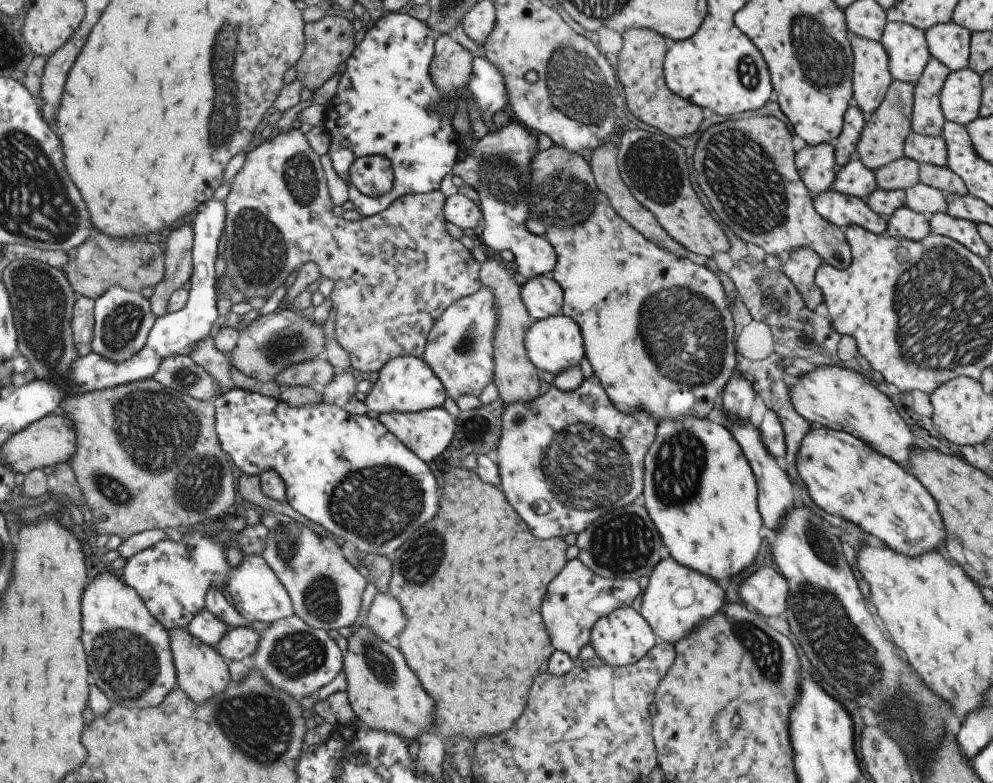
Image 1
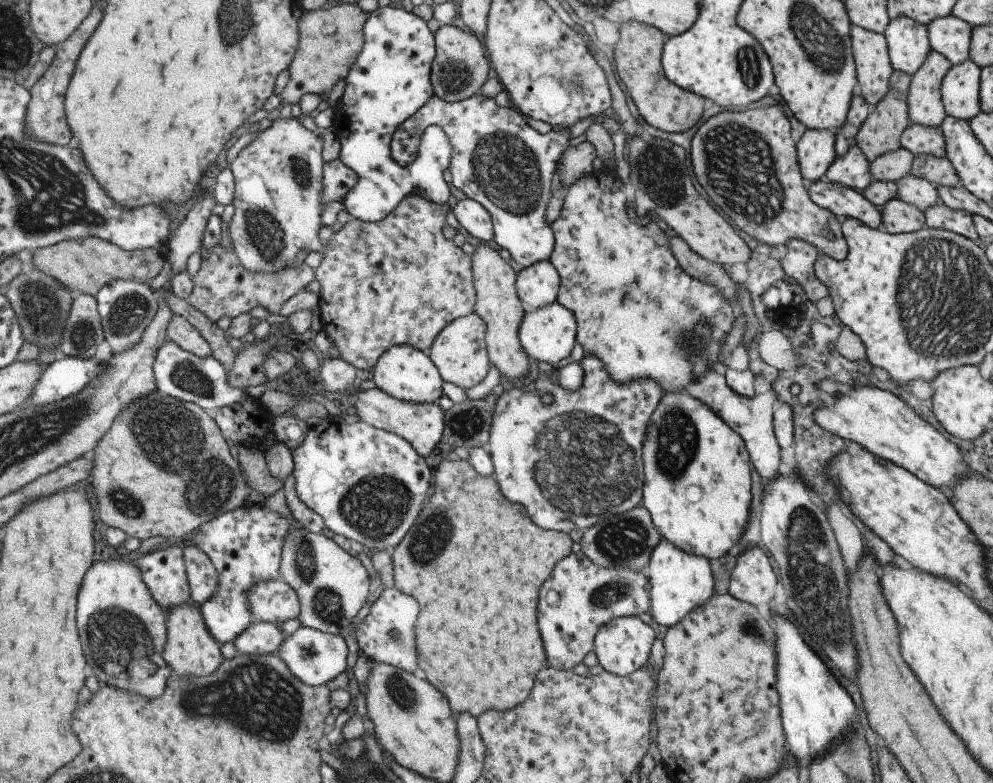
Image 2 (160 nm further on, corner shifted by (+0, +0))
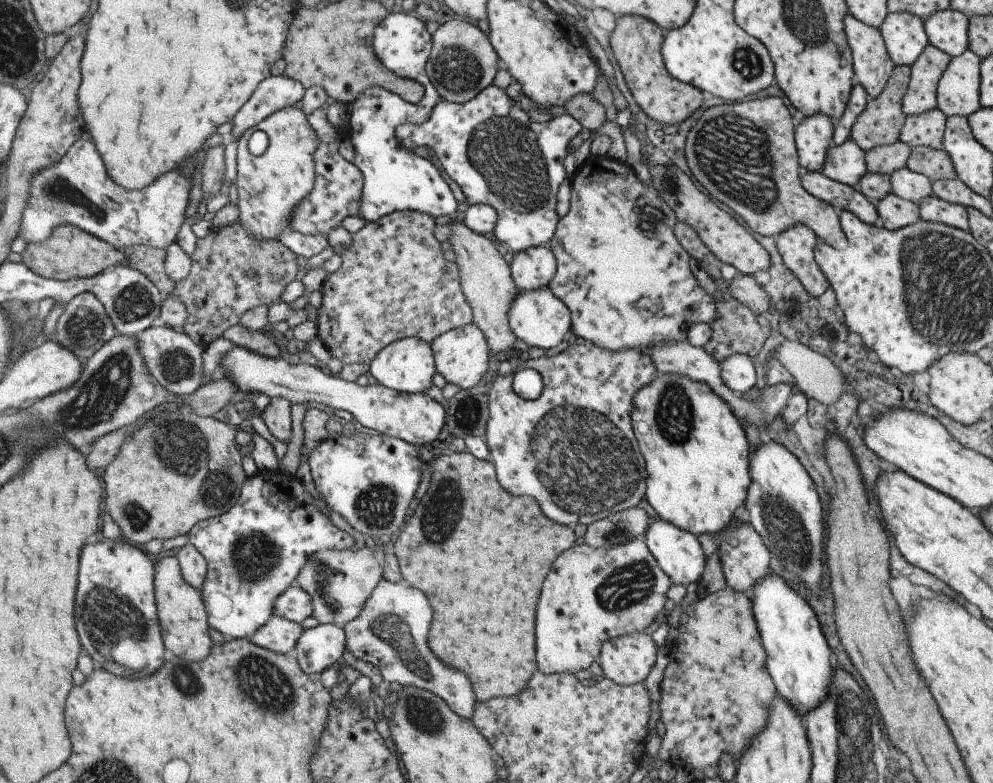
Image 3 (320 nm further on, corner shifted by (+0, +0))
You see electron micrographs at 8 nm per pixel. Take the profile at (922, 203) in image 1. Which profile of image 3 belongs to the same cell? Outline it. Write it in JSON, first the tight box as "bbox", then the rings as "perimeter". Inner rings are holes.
{"bbox":[889,167,932,205],"perimeter":[[[906,167],[895,170],[889,177],[889,181],[892,194],[916,205],[923,198],[932,195],[931,181],[924,175],[907,170]]]}

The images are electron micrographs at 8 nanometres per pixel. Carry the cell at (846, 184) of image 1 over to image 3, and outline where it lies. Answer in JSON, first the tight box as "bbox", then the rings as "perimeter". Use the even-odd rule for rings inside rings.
{"bbox":[820,139,866,188],"perimeter":[[[847,139],[839,146],[827,146],[820,170],[826,178],[856,188],[866,172],[864,152],[855,145],[855,142]]]}

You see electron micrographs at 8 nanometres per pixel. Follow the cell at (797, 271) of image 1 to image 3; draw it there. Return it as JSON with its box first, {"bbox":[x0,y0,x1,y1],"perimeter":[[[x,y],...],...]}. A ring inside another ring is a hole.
{"bbox":[775,224,829,299],"perimeter":[[[793,224],[777,234],[775,241],[777,253],[785,268],[797,278],[807,294],[818,299],[829,284],[813,258],[813,248],[817,241],[815,234],[803,224]]]}

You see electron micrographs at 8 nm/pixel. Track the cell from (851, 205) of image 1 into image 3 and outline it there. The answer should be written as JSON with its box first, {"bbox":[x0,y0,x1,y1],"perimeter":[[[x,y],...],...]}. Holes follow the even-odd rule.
{"bbox":[800,172,878,225],"perimeter":[[[805,172],[800,182],[803,190],[817,200],[831,204],[837,212],[849,211],[865,224],[878,225],[876,206],[868,202],[856,188],[834,182],[820,172]]]}

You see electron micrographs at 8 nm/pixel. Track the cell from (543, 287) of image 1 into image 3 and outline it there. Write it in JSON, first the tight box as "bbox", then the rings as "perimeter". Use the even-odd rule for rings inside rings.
{"bbox":[509,246,556,292],"perimeter":[[[543,246],[525,248],[523,252],[514,253],[509,265],[511,279],[521,292],[547,288],[556,268],[553,254]]]}

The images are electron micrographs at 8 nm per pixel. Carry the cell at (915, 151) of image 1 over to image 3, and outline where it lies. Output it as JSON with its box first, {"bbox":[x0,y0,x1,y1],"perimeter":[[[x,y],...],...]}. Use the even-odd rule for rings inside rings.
{"bbox":[898,108,946,150],"perimeter":[[[937,108],[917,114],[917,116],[907,116],[901,126],[898,141],[907,144],[909,148],[925,146],[942,150],[945,120],[946,117]]]}

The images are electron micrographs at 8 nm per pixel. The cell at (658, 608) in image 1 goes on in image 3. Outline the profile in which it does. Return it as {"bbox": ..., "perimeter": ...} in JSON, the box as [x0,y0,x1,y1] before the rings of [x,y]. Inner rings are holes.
{"bbox":[643,517,706,588],"perimeter":[[[655,517],[649,519],[649,526],[645,530],[643,538],[645,547],[649,550],[649,554],[653,556],[659,570],[671,580],[671,586],[682,585],[685,588],[691,583],[700,582],[700,578],[706,566],[706,560],[699,542],[695,535],[691,532],[683,532],[681,528],[667,524],[663,520]]]}

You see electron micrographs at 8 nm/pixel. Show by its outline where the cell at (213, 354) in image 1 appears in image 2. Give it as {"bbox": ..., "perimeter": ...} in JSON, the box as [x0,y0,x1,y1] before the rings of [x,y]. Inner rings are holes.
{"bbox":[168,314,213,357],"perimeter":[[[174,314],[169,323],[168,338],[197,356],[206,357],[213,354],[209,341],[199,332],[199,329],[179,314]]]}

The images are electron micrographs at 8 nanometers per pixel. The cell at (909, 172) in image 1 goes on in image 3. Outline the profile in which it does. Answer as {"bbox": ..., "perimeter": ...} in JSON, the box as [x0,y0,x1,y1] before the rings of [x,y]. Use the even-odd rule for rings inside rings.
{"bbox":[864,141,910,176],"perimeter":[[[897,141],[891,145],[881,145],[864,152],[867,172],[891,176],[895,170],[906,167],[910,148],[907,144]]]}

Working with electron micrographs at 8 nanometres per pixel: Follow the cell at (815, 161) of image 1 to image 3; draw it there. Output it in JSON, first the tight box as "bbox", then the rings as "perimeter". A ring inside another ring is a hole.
{"bbox":[794,114,833,172],"perimeter":[[[825,114],[803,118],[794,130],[794,146],[799,167],[820,172],[827,146],[832,143],[833,123]]]}

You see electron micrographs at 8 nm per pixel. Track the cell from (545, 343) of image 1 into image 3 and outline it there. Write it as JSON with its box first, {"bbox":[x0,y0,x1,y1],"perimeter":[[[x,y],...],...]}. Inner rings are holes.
{"bbox":[507,288,570,349],"perimeter":[[[537,288],[531,292],[517,293],[507,310],[509,328],[513,335],[527,347],[545,349],[557,346],[561,341],[570,339],[570,313],[565,304],[549,291],[549,288]]]}

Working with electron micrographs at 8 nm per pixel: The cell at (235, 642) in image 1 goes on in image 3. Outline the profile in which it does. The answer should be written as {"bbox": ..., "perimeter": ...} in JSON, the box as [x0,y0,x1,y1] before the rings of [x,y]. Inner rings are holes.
{"bbox":[248,615,304,653],"perimeter":[[[273,615],[267,623],[248,637],[255,645],[275,653],[292,653],[299,634],[304,632],[300,624],[293,624],[289,620],[277,618]]]}

